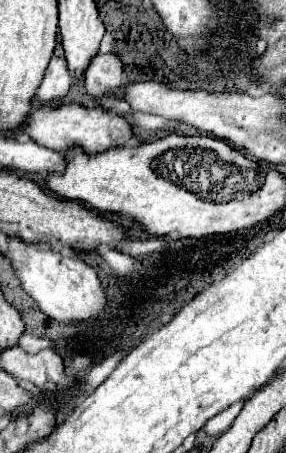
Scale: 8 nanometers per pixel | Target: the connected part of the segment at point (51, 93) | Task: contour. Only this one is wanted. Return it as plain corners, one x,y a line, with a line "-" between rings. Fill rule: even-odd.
52,58
50,64
48,64
48,68
46,68
42,86
36,92
36,102
40,106
58,102
58,100
62,100
68,94
70,86
72,86
72,78
68,74
64,58

